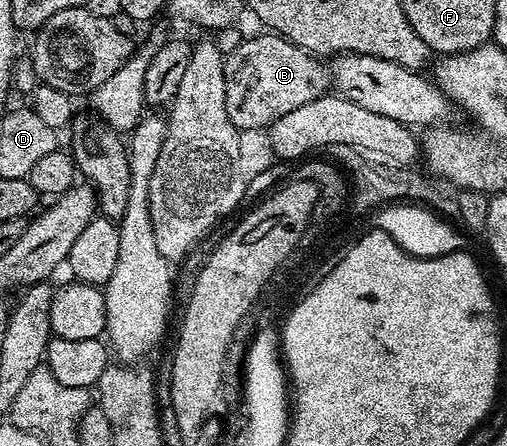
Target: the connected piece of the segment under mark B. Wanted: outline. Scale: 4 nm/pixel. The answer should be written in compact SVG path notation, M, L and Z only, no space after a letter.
M263 33L255 35L244 43L239 43L230 52L226 52L223 68L225 69L225 109L229 113L229 121L239 128L240 132L259 131L270 128L285 113L293 113L293 109L301 109L301 105L309 105L309 101L317 101L329 91L329 71L323 67L318 58L303 47L289 42L282 35Z

